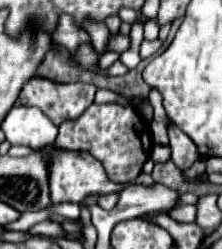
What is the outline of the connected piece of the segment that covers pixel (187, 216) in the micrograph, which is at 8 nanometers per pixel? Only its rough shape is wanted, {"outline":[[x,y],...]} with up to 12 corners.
{"outline":[[195,205],[174,209],[169,216],[181,223],[194,222]]}

